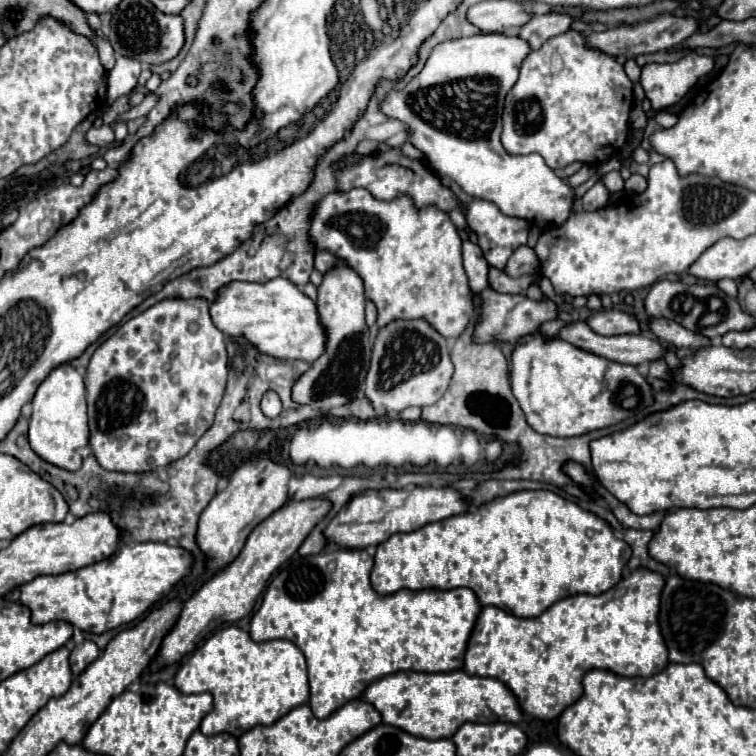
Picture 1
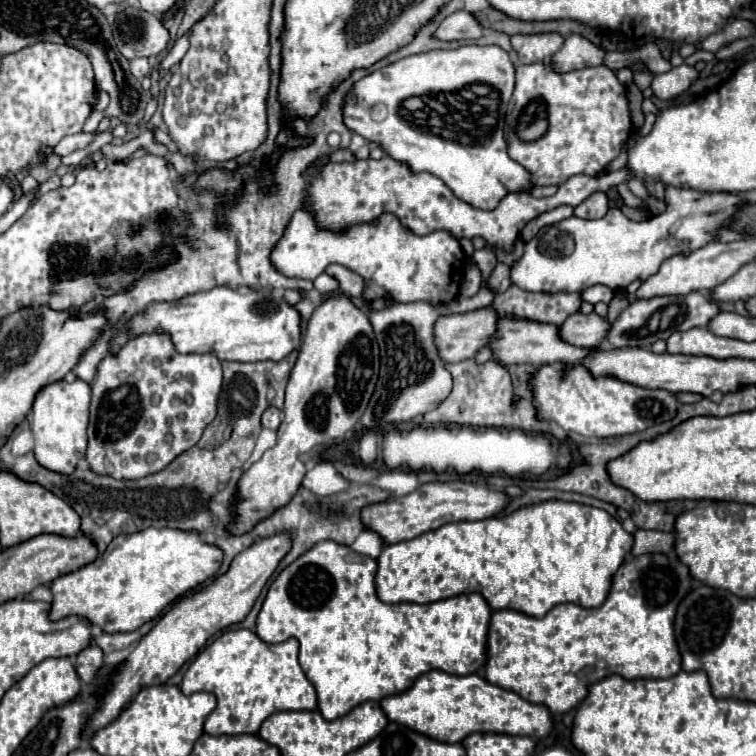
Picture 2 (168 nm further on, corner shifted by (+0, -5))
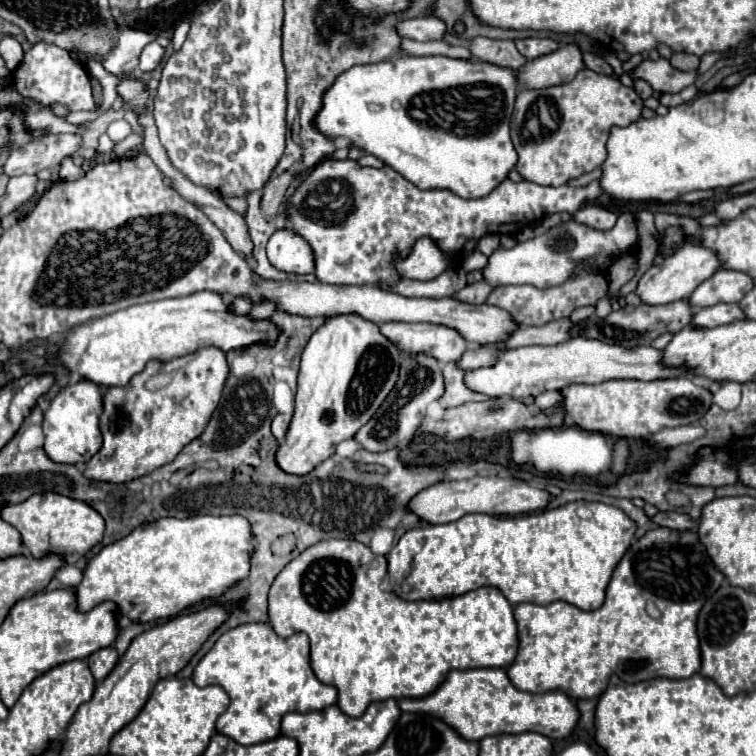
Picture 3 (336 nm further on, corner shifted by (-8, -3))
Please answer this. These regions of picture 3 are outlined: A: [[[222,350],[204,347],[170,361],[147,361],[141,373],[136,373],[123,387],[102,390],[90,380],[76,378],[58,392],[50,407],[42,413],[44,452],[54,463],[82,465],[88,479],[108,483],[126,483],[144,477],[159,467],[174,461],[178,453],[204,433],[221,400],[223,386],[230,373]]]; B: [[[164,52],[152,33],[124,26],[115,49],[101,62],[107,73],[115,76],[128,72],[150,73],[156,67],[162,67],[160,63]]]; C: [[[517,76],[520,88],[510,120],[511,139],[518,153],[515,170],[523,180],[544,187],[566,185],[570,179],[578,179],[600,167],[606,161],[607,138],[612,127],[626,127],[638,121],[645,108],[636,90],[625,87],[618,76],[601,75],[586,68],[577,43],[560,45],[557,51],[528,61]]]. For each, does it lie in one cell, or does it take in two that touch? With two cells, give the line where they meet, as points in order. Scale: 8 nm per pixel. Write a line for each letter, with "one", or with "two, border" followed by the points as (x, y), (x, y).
A: two, border (103, 391), (102, 410), (98, 417), (98, 427), (102, 438), (101, 446), (83, 466)
B: two, border (156, 41), (152, 40), (141, 51), (136, 67), (138, 72)
C: two, border (585, 68), (572, 80), (562, 84), (542, 88), (520, 87)

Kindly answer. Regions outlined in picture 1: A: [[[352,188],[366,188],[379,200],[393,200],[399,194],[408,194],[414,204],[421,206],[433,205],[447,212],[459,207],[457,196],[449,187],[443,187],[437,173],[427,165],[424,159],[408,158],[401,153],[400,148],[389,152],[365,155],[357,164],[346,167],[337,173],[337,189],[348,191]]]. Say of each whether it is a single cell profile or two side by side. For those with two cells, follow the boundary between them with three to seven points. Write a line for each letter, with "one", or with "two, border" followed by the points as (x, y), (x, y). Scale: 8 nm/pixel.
A: one

